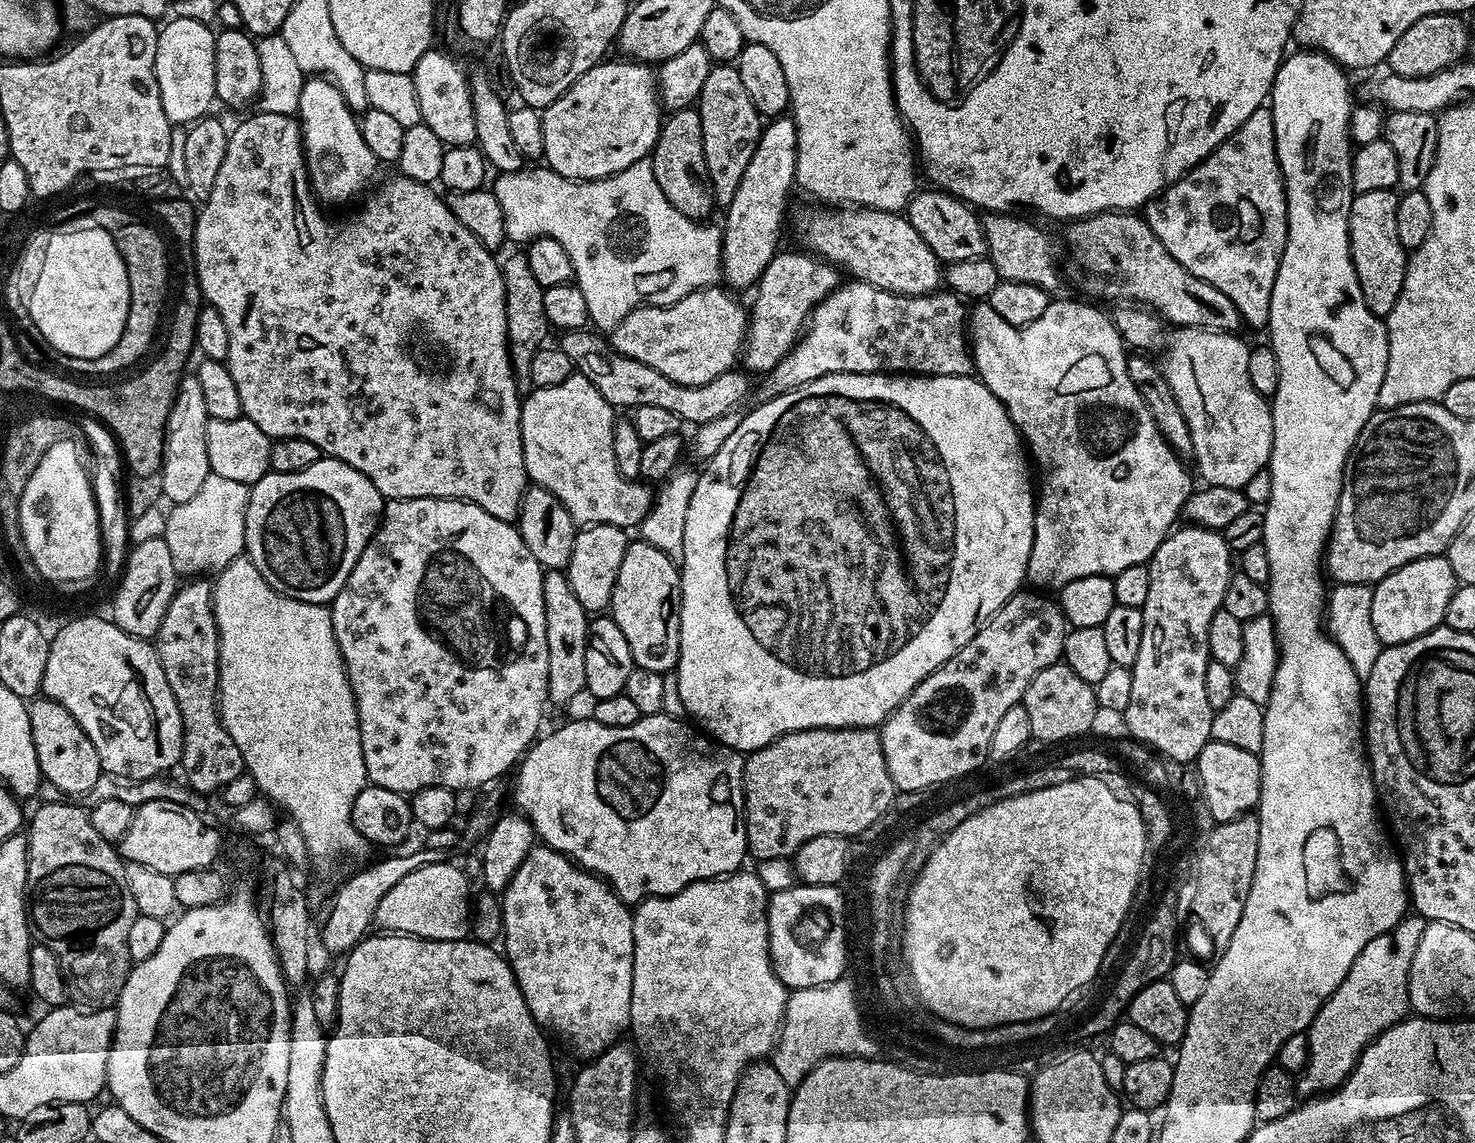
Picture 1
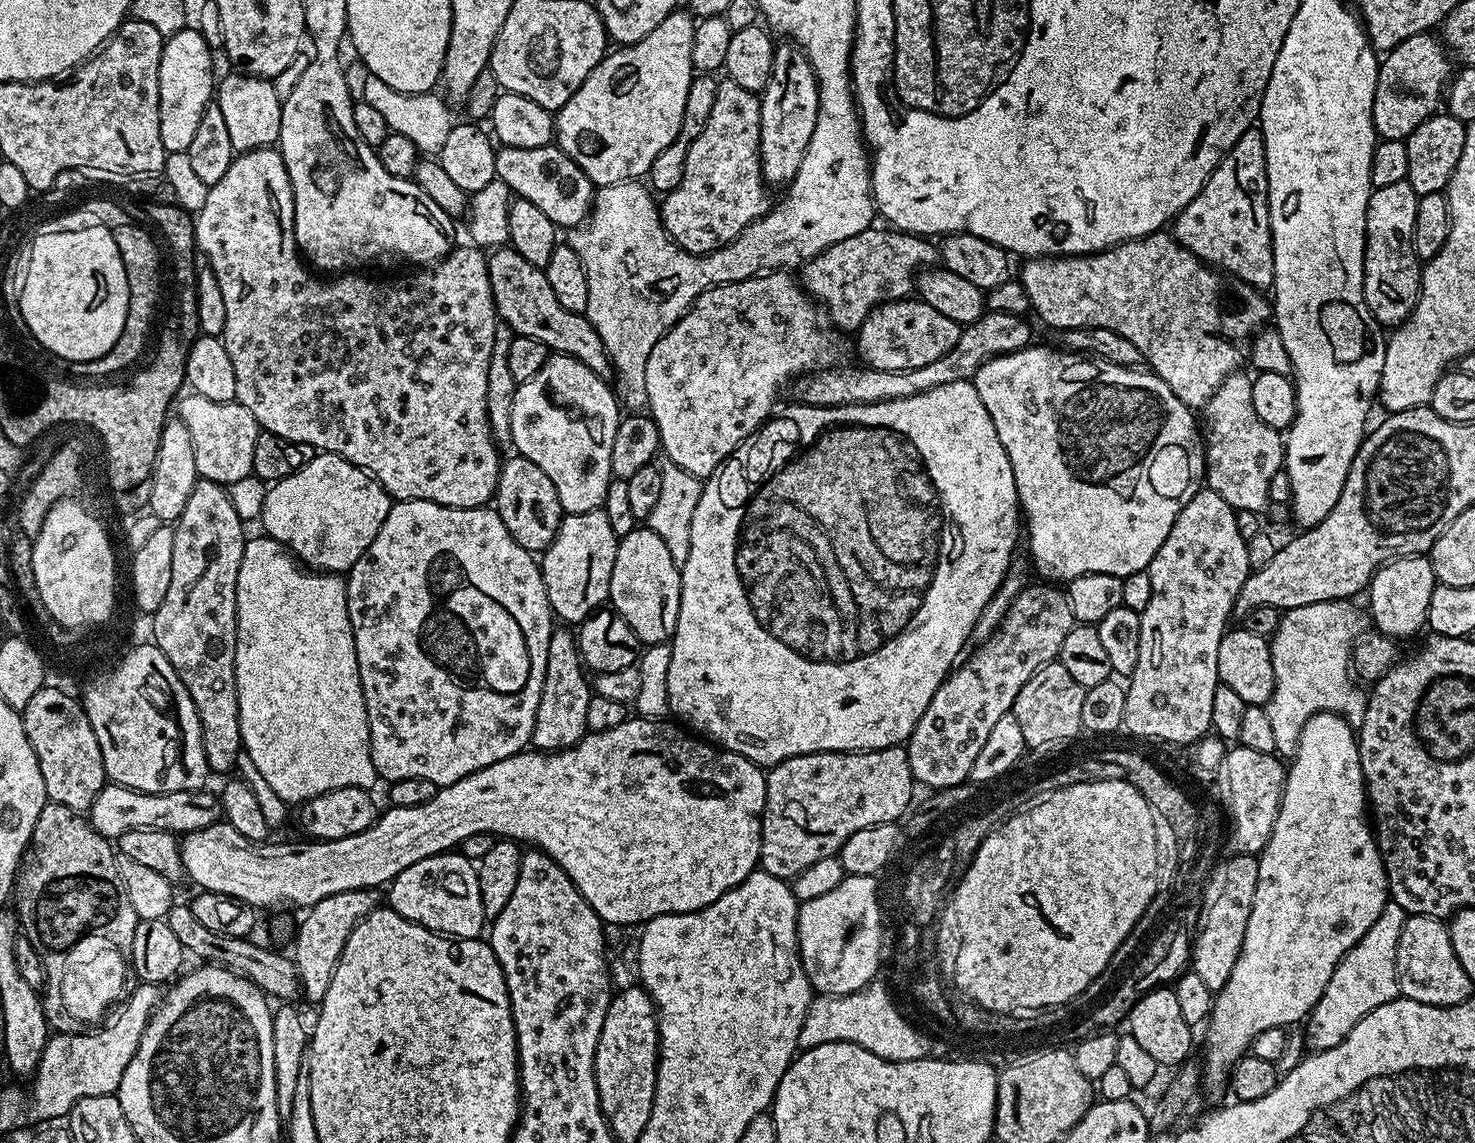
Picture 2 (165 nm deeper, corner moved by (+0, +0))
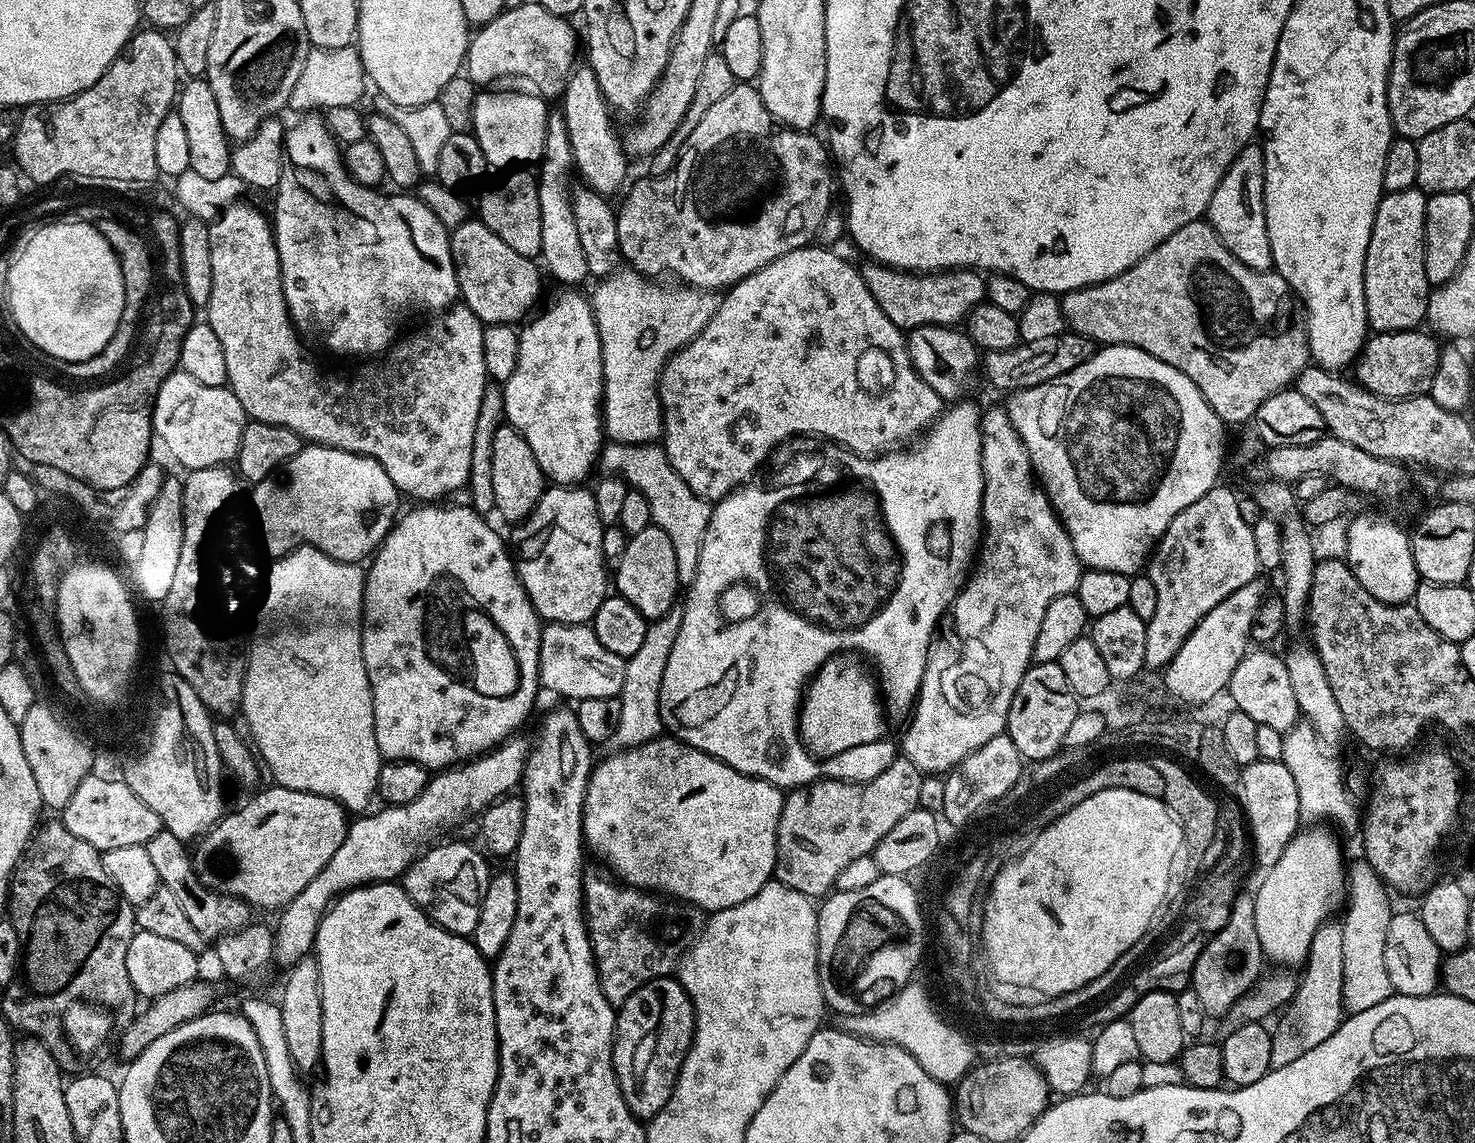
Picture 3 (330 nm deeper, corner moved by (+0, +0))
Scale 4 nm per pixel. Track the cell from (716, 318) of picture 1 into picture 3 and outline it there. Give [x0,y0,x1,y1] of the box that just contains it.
[658,247,941,502]

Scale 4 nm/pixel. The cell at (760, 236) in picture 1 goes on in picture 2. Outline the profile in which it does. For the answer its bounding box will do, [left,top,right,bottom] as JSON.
[760,42,820,186]

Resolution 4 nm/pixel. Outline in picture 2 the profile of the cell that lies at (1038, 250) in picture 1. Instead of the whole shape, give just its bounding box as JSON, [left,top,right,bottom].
[1018,230,1274,410]

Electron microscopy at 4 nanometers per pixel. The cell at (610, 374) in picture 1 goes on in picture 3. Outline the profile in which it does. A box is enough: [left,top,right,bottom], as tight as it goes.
[450,218,541,326]

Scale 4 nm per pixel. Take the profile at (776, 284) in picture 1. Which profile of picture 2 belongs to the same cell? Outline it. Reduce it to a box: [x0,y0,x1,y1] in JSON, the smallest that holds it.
[802,227,938,334]

